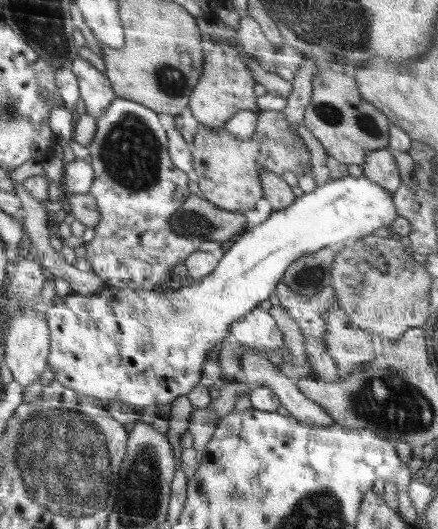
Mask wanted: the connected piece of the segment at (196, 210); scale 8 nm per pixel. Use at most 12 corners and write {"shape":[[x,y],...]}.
{"shape":[[194,194],[172,227],[197,243],[239,238],[253,221]]}

